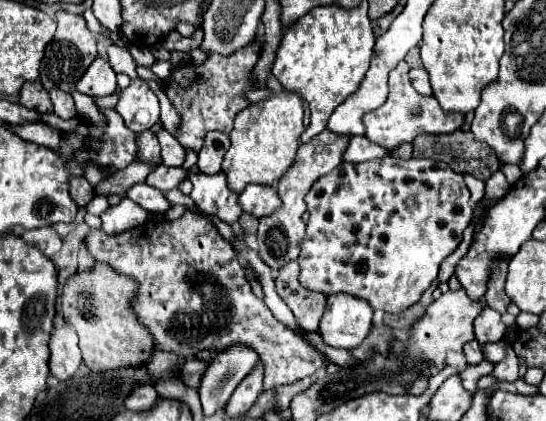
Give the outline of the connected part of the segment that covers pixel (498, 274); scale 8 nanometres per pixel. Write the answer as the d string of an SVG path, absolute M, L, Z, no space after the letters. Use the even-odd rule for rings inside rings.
M500 261L498 267L492 271L492 277L488 281L488 291L486 291L486 305L496 309L498 313L506 313L506 307L510 303L508 295L504 293L504 277L506 277L506 267L508 261Z

